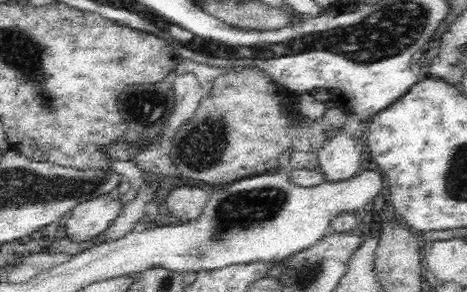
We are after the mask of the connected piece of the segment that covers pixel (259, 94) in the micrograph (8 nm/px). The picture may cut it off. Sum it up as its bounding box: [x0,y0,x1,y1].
[166,66,348,188]

